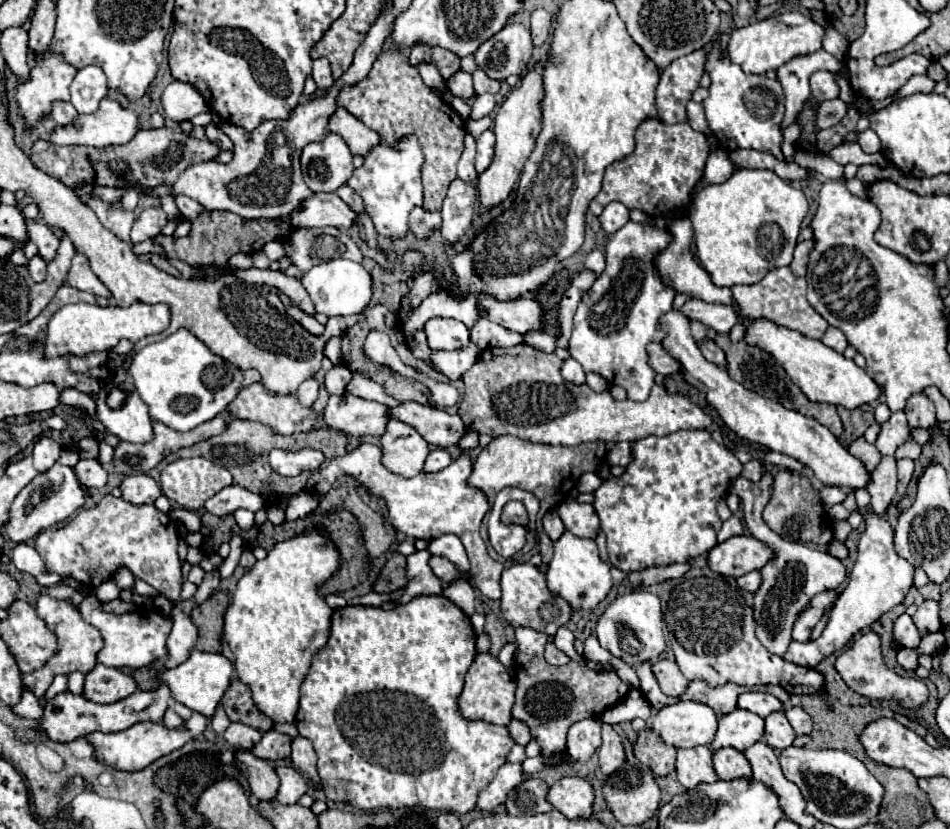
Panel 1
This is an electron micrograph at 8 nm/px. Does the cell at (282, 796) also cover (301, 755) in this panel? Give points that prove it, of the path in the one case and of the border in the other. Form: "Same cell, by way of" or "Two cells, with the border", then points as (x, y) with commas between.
Two cells, with the border (293, 766), (296, 770), (298, 770), (298, 772), (301, 772), (303, 775), (305, 775), (305, 777), (307, 777), (307, 779), (311, 781), (313, 786)

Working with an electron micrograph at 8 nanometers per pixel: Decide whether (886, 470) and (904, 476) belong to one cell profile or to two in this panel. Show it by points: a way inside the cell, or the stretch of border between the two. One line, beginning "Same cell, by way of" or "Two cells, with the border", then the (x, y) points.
Two cells, with the border (889, 507), (891, 501), (895, 498), (895, 495), (897, 494), (897, 461)

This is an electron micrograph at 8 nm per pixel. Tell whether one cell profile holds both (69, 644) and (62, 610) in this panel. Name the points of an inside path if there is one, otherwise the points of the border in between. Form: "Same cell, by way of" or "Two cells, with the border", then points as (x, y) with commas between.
Same cell, by way of (71, 640)

